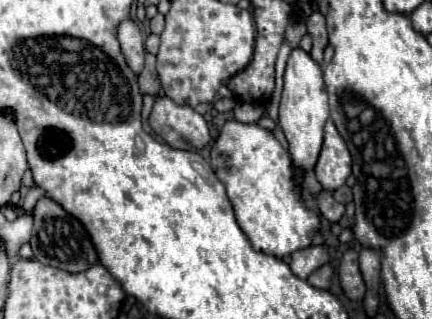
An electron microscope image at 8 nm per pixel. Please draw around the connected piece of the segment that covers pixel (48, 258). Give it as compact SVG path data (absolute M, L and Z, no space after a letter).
M50 198L38 200L38 204L34 208L34 216L36 216L36 224L32 230L30 246L32 246L34 258L38 262L66 270L70 274L86 272L90 266L98 264L98 252L88 236L88 232L82 226L82 240L80 240L80 222L72 214L68 214L58 202L54 202Z

